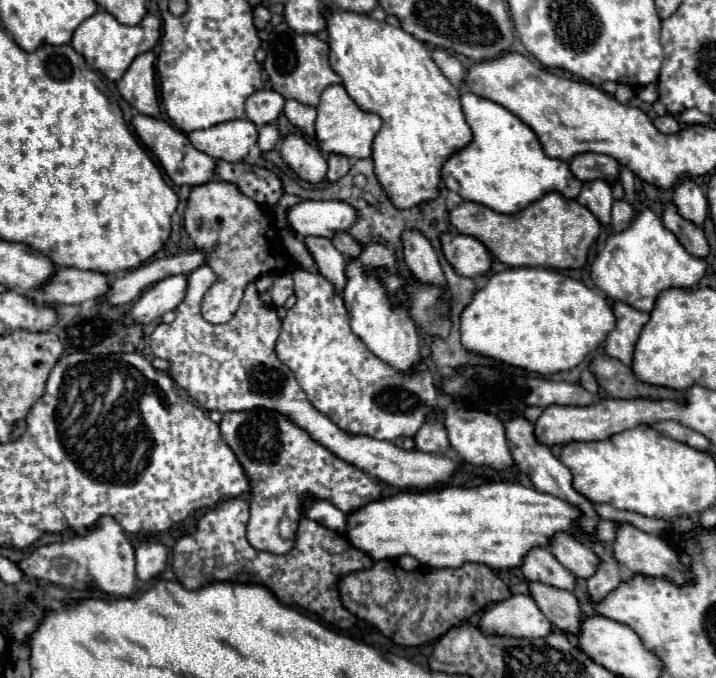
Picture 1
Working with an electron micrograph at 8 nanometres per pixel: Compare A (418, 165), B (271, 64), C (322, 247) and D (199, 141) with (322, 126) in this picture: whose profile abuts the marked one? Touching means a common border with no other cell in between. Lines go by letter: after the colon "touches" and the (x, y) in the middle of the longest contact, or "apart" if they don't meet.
A: touches (365, 110)
B: touches (324, 89)
C: apart
D: apart

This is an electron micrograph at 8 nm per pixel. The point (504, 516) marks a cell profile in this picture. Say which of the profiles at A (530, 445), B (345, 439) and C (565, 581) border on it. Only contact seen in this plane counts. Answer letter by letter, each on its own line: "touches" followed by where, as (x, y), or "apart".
A: touches (563, 499)
B: touches (423, 491)
C: touches (530, 550)

